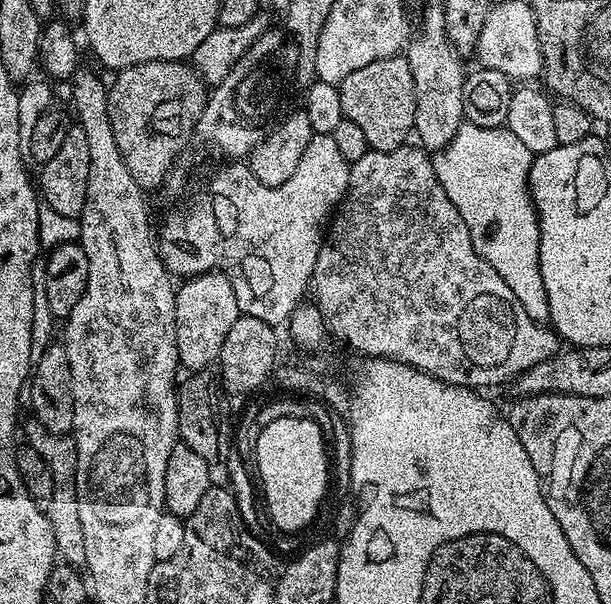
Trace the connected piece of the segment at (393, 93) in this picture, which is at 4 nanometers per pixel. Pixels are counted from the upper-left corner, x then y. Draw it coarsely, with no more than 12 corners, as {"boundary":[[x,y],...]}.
{"boundary":[[407,55],[378,58],[338,87],[371,151],[414,132]]}

